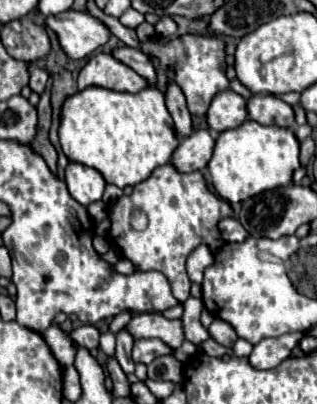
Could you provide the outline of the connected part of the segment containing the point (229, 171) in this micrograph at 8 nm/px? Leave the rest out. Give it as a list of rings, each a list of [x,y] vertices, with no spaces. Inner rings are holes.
[[[245,121],[235,129],[219,133],[213,157],[209,161],[209,173],[215,191],[229,203],[239,203],[291,183],[293,171],[299,169],[299,141],[291,129],[277,125],[261,125],[257,121]]]

